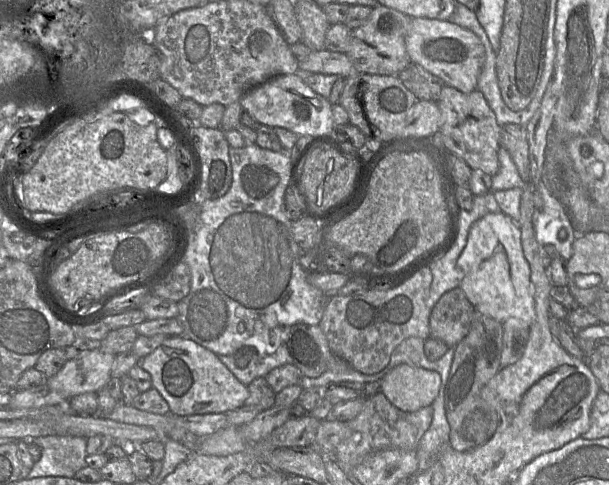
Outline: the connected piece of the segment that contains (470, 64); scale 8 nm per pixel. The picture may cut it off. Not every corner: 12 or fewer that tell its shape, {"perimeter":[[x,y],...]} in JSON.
{"perimeter":[[415,17],[411,62],[466,93],[485,48],[450,20]]}

